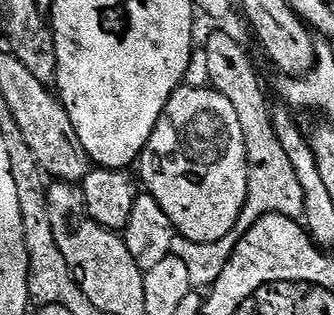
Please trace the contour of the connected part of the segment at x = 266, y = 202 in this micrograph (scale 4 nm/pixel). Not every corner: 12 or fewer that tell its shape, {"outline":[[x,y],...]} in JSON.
{"outline":[[215,29],[207,77],[240,112],[248,197],[226,241],[302,198],[248,53]]}

